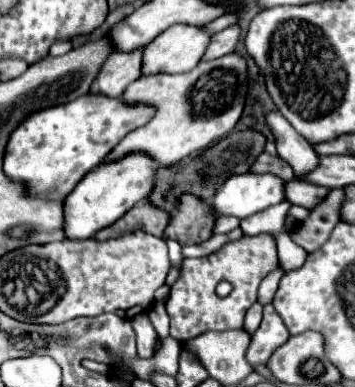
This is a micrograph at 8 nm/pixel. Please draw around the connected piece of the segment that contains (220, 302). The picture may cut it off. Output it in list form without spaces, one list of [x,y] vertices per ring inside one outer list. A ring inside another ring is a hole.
[[[267,233],[227,243],[217,253],[203,259],[185,259],[183,275],[171,287],[171,293],[165,301],[170,317],[170,336],[173,339],[193,339],[211,329],[217,331],[241,329],[247,309],[257,301],[257,287],[261,279],[275,265],[277,265],[275,237]],[[223,279],[233,285],[233,291],[227,297],[219,297],[215,293],[217,283]]]

